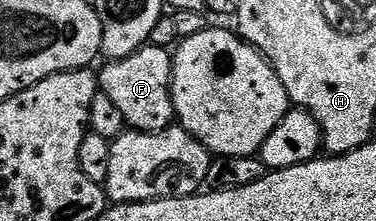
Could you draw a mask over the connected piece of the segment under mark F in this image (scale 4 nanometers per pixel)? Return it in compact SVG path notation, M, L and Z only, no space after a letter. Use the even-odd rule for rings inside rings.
M147 46L136 50L136 54L128 58L112 60L103 65L102 72L97 73L101 95L112 98L112 103L120 109L120 114L124 114L126 123L131 129L140 132L163 132L165 128L175 123L174 103L170 93L170 75L174 69L174 61L167 49Z

